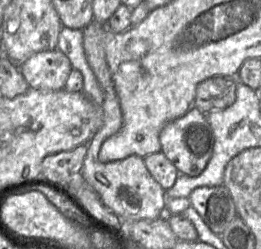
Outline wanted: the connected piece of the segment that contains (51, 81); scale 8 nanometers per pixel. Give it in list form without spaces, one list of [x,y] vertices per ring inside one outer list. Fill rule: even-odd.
[[[58,48],[38,52],[18,67],[30,88],[50,91],[64,89],[73,69],[69,58]]]

